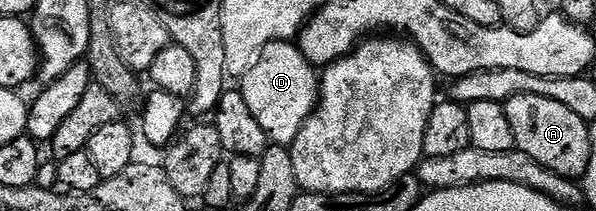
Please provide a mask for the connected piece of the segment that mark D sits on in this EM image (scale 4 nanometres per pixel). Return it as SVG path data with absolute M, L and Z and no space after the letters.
M277 41L263 47L254 66L241 78L240 91L253 117L260 122L267 142L288 147L318 107L320 77L294 41Z

